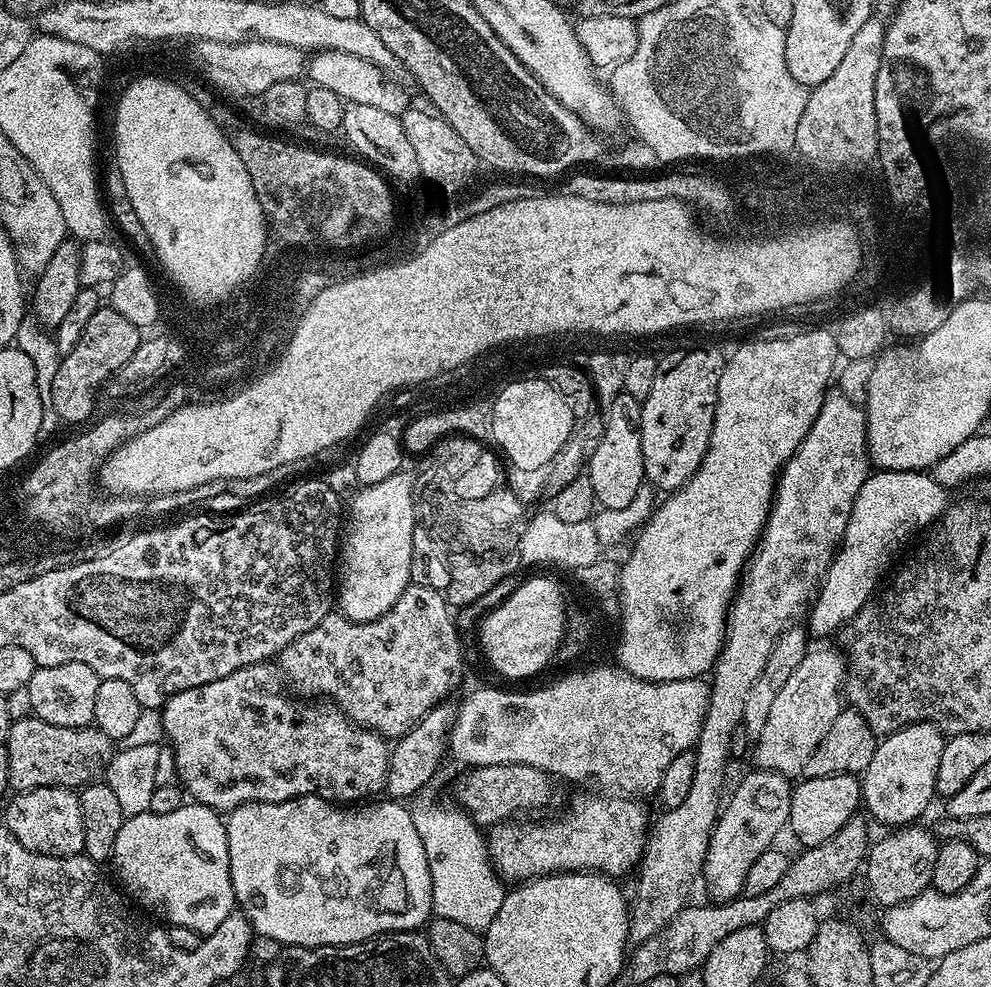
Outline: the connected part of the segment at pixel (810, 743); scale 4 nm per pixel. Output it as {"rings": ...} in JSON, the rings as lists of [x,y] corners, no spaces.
{"rings":[[[832,648],[810,650],[802,658],[798,670],[786,678],[786,686],[778,690],[778,699],[770,709],[770,718],[755,737],[756,768],[765,768],[789,778],[804,776],[806,762],[810,762],[818,742],[826,738],[826,730],[834,726],[842,707],[842,689],[846,660]]]}

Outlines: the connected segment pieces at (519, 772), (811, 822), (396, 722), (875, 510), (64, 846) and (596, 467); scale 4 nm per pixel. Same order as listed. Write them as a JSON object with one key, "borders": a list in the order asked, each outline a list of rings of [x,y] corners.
{"borders":[[[[499,764],[468,768],[465,776],[456,784],[456,800],[475,824],[491,826],[511,821],[519,812],[536,812],[544,808],[556,796],[553,777],[534,766]]],[[[838,774],[826,778],[809,776],[801,779],[792,789],[788,828],[796,835],[800,846],[813,848],[834,838],[834,834],[838,834],[838,830],[842,830],[842,826],[846,826],[846,822],[857,815],[861,804],[862,784],[855,775]]],[[[409,583],[408,588],[402,594],[402,598],[398,598],[398,602],[394,602],[394,606],[390,606],[390,610],[386,610],[386,614],[382,614],[370,622],[354,622],[353,620],[348,620],[342,614],[330,614],[326,618],[322,618],[322,622],[318,622],[318,626],[314,626],[312,630],[306,630],[306,634],[294,638],[294,642],[290,642],[286,647],[281,649],[278,653],[278,667],[283,679],[291,687],[293,684],[301,692],[301,694],[299,693],[301,697],[327,698],[348,719],[353,720],[356,724],[361,724],[362,727],[369,728],[371,732],[379,732],[385,738],[399,738],[405,736],[431,708],[441,707],[447,701],[444,699],[460,684],[460,675],[464,672],[464,652],[460,649],[460,636],[456,633],[456,624],[452,621],[452,613],[454,613],[453,609],[445,599],[443,591]]],[[[876,470],[869,474],[862,490],[858,490],[858,498],[854,498],[844,540],[836,549],[836,555],[819,581],[818,591],[811,601],[812,613],[806,623],[807,631],[813,637],[832,636],[839,628],[841,631],[854,614],[858,614],[858,610],[873,599],[876,583],[888,567],[893,567],[892,559],[900,544],[906,543],[915,532],[923,533],[931,528],[948,509],[948,496],[949,489],[936,482],[927,471]]],[[[46,786],[11,797],[4,812],[3,827],[26,846],[26,850],[47,856],[78,856],[84,851],[82,838],[82,806],[79,795],[67,786]]],[[[622,391],[606,405],[608,412],[602,420],[602,431],[586,461],[586,475],[594,486],[596,503],[601,509],[622,510],[629,506],[638,488],[646,483],[642,466],[642,442],[640,441],[640,405],[634,394]]]]}

